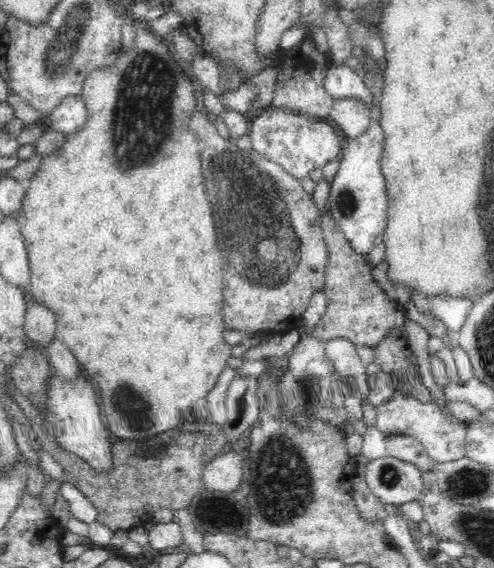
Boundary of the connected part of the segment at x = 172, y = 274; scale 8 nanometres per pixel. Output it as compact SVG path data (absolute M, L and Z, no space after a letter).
M140 23L137 24L134 47L122 51L113 65L94 70L85 79L80 96L87 109L86 123L75 132L67 134L57 152L41 159L38 170L31 177L30 187L21 201L21 212L16 217L28 255L31 296L54 313L55 338L62 341L76 355L76 359L80 359L88 375L96 375L90 377L90 381L94 381L100 388L100 409L110 424L108 429L113 439L145 440L146 437L174 429L184 423L182 411L192 413L202 409L202 413L208 415L207 396L216 386L216 381L228 366L228 358L231 356L231 345L223 338L223 260L220 255L214 255L218 253L218 245L212 207L206 195L202 175L200 153L203 143L189 125L190 117L192 113L196 113L198 107L196 80L184 74L172 55L165 38L150 32L146 27L141 30Z

